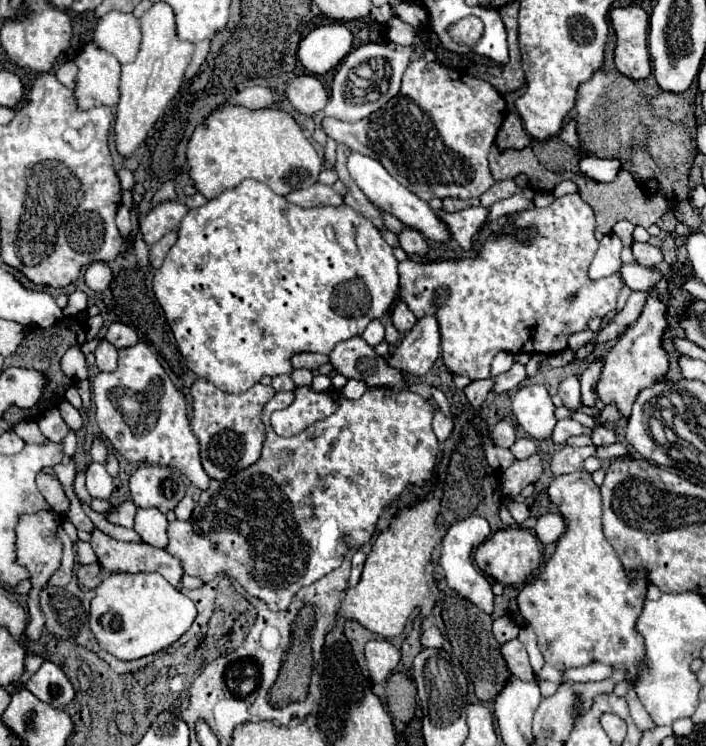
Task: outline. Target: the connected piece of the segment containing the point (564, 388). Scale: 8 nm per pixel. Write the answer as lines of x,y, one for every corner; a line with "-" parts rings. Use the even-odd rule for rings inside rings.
569,375
559,383
559,393
563,399
563,405
569,409
577,409
581,405
581,393
579,393
579,377
577,375

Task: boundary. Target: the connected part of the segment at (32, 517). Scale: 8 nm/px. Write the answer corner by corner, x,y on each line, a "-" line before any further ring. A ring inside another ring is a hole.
43,509
43,513
23,513
23,517
19,517
19,525
15,525
15,555
19,561
19,565
23,565
29,571
29,579
31,579
31,591
27,593
27,607
29,607
29,615
31,621
27,625
27,635
29,639
39,639
41,631
45,627
45,617
43,611
39,607
39,593
43,591
43,587
49,583
51,575
59,569
61,565
61,557
63,557
63,543
59,541
57,535
57,521
55,521
57,513
53,509

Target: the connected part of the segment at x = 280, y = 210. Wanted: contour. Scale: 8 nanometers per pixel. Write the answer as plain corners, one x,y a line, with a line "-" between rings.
245,179
233,189
227,189
207,201
203,207
189,209
189,213
183,217
179,225
179,239
177,243
169,249
163,265
155,271
153,277
153,293
159,301
159,305
165,311
167,323
175,335
177,347
191,371
195,371
199,377
211,381
225,393
243,393
251,389
263,375
275,377
275,375
289,375
291,373
291,357
303,351
311,353
325,353
329,355
331,349
345,339
351,339
355,335
361,335
363,329
367,327
369,321
379,319
387,313
391,307
395,293
397,293
397,261
393,257
393,249
385,243
377,227
365,219
361,213
347,205
339,207
309,207
303,209
299,205
291,205
285,197
275,195
267,185
255,181
255,179

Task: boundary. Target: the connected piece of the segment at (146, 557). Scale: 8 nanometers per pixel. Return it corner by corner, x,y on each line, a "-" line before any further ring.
95,529
91,547
99,557
99,565
109,573
145,573
157,571
171,585
179,585
183,569
181,563
163,549
147,543
125,543

